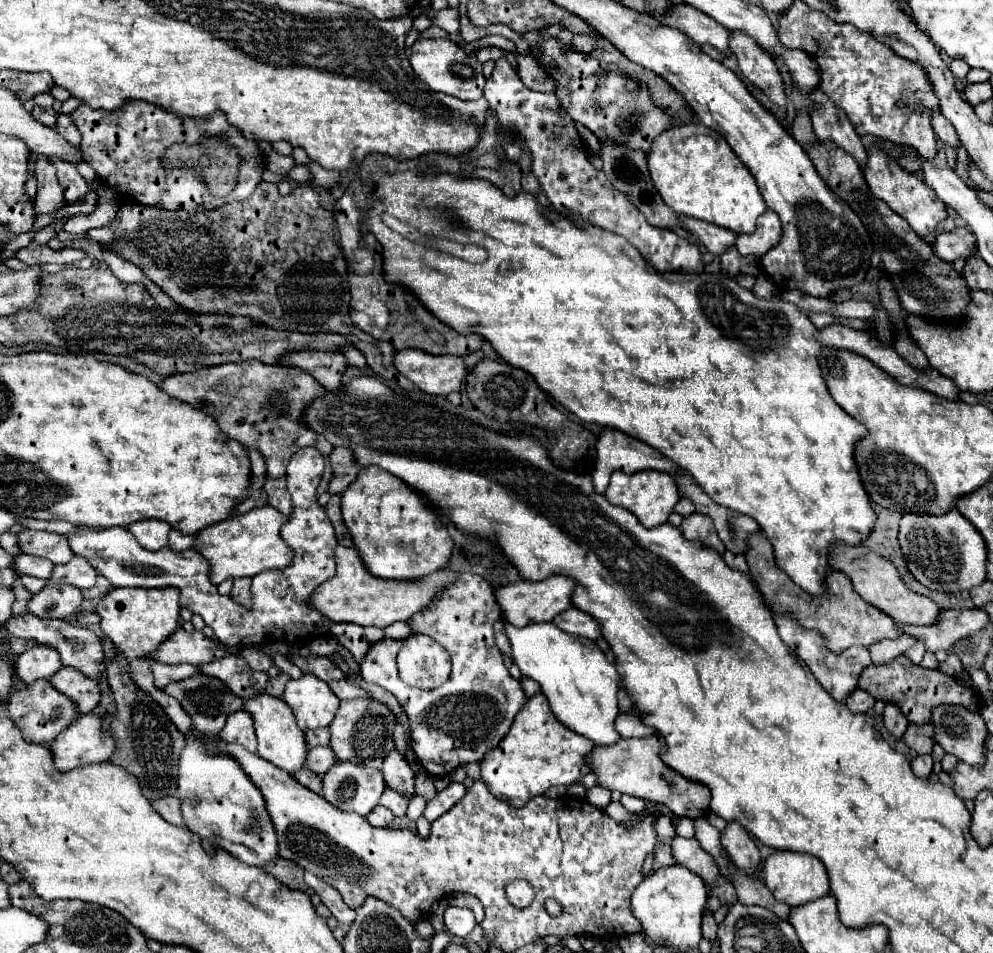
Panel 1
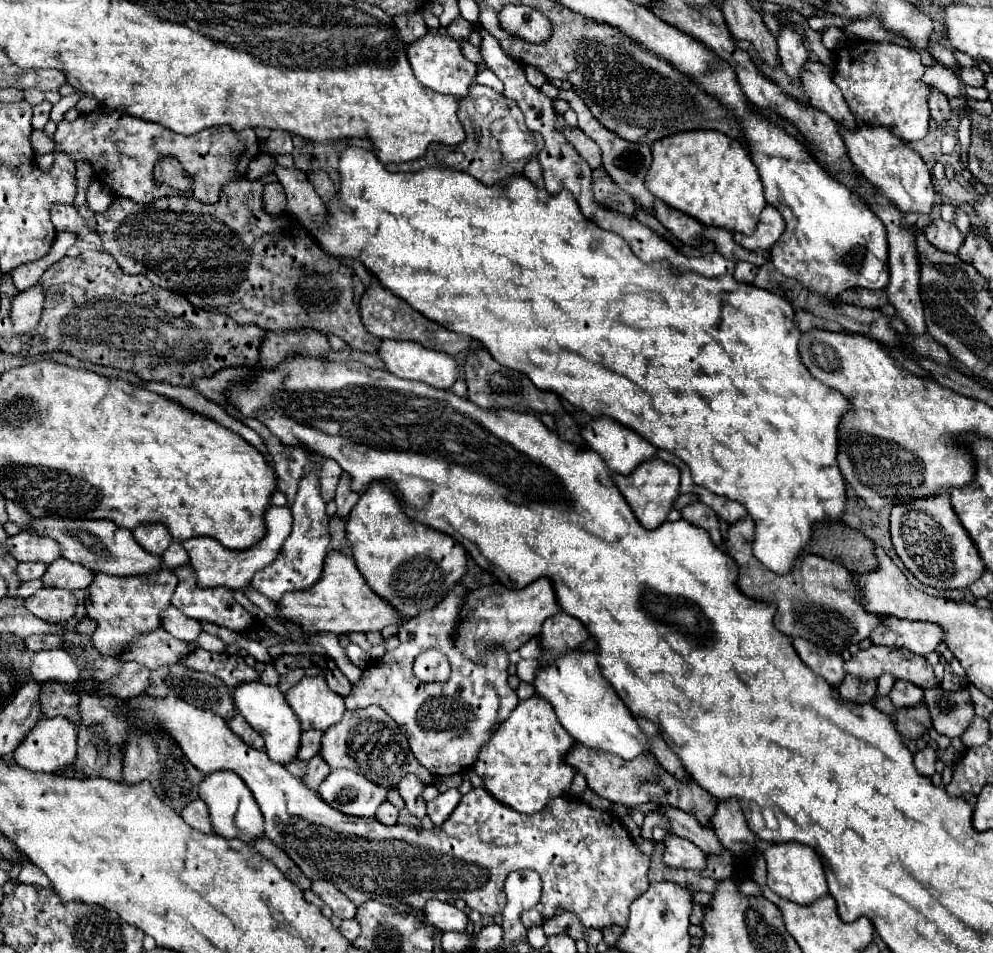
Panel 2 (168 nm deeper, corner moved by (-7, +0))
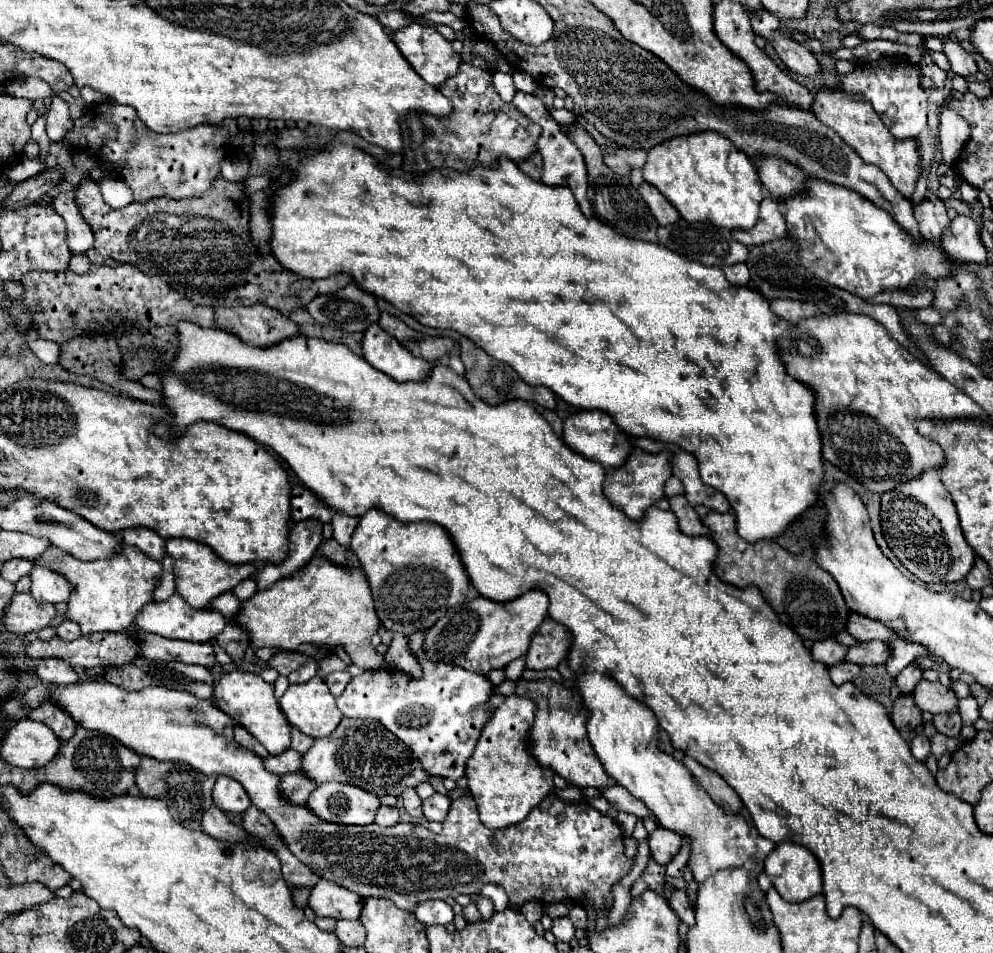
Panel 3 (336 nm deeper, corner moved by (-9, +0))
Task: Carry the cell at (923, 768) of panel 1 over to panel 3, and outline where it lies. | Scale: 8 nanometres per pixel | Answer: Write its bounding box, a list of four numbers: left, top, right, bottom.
[910,735,930,761]

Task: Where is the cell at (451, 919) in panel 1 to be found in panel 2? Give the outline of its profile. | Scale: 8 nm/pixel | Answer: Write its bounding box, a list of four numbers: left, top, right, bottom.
[424,899,468,931]

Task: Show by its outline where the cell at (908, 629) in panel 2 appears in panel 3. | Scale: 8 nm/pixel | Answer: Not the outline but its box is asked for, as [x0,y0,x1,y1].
[848,613,896,643]

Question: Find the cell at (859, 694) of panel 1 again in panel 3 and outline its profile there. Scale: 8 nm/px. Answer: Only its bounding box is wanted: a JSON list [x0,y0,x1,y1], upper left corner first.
[830,661,860,685]

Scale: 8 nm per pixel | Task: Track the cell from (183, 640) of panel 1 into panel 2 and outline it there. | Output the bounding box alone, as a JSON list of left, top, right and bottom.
[120,629,190,669]

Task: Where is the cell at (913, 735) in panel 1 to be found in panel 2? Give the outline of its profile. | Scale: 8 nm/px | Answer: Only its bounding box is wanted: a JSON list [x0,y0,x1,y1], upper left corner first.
[896,703,932,739]

